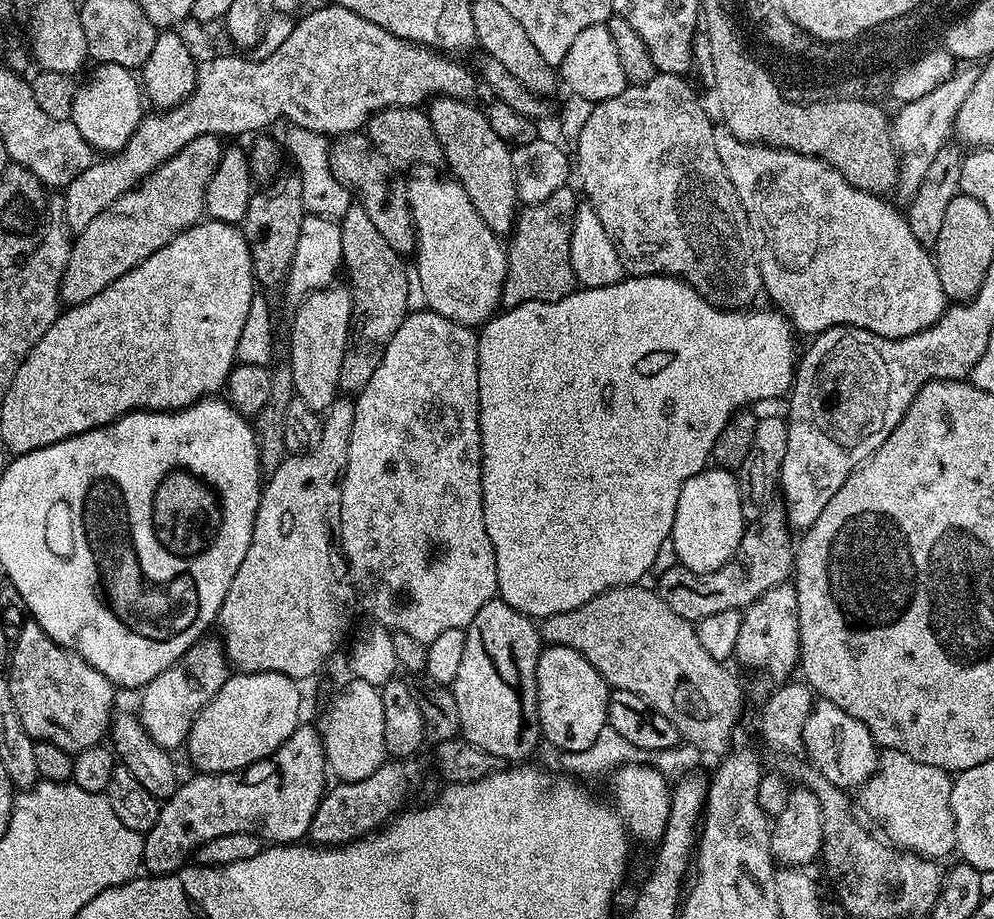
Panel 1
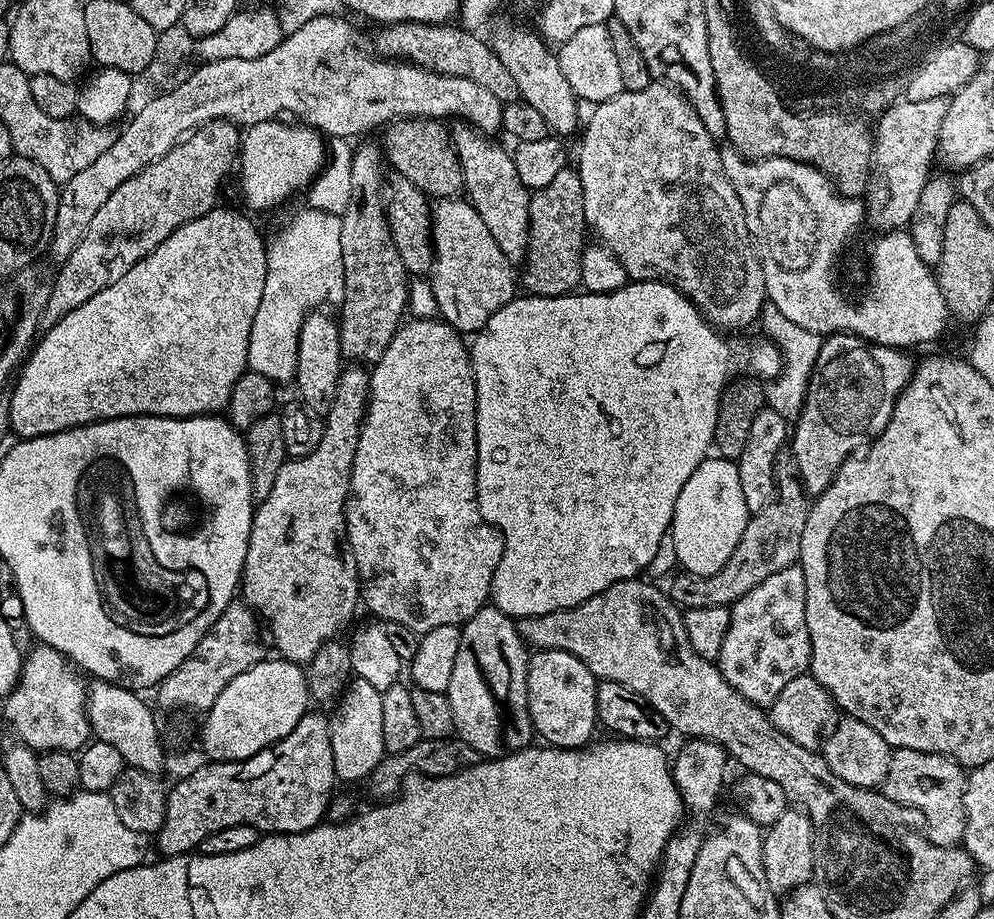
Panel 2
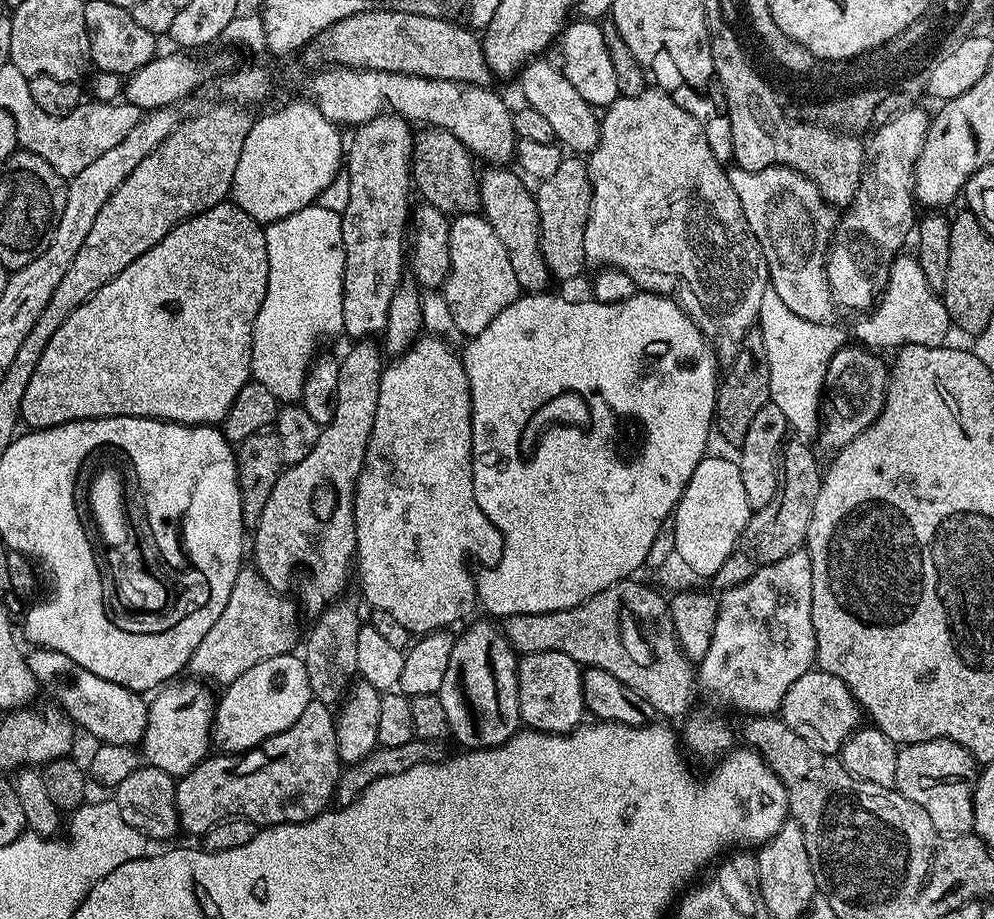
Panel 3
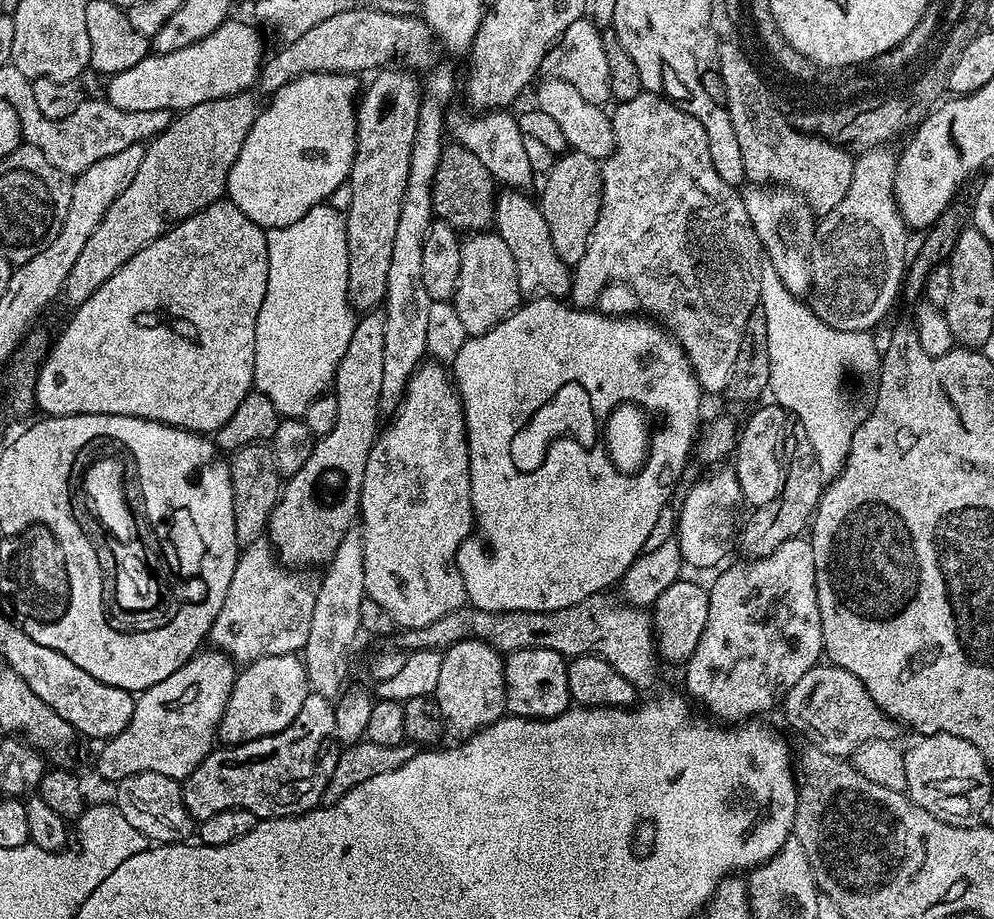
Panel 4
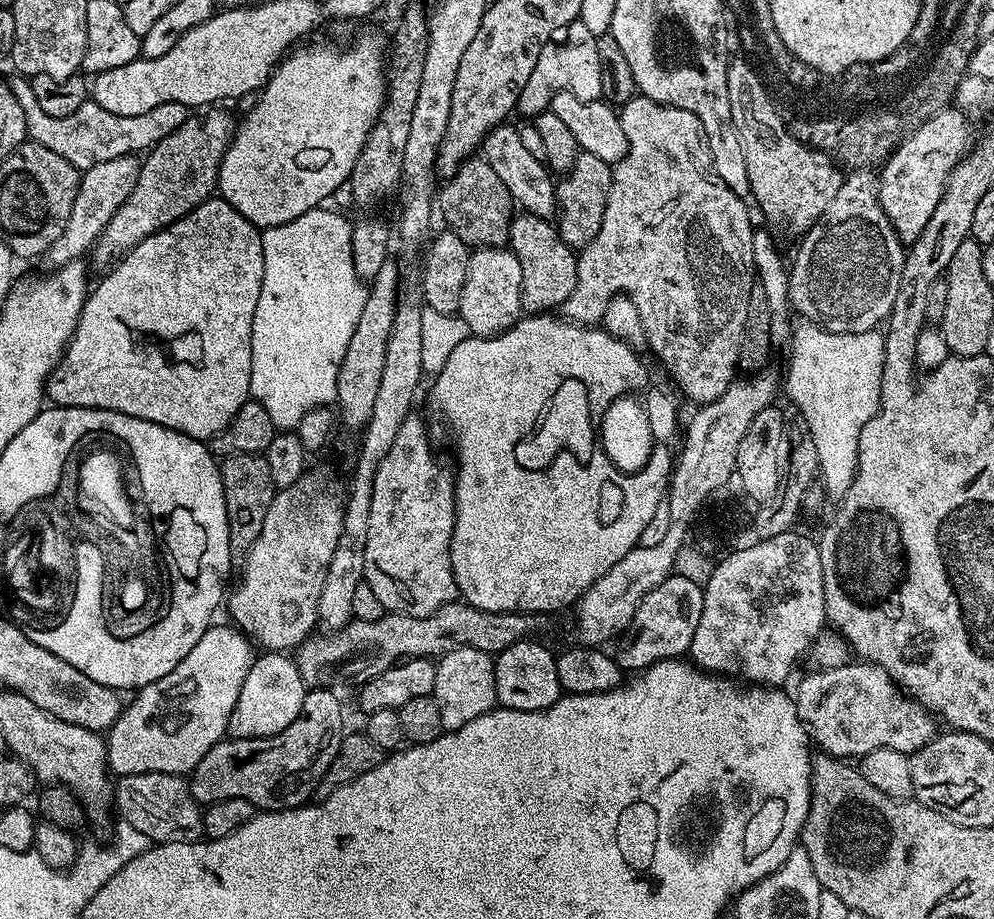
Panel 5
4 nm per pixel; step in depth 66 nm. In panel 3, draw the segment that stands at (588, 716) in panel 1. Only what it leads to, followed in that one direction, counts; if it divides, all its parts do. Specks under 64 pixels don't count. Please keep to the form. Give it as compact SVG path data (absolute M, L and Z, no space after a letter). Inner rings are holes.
M557 652L521 655L516 669L521 725L534 732L549 734L563 734L580 727L586 709L582 698L582 668L574 662L574 658Z

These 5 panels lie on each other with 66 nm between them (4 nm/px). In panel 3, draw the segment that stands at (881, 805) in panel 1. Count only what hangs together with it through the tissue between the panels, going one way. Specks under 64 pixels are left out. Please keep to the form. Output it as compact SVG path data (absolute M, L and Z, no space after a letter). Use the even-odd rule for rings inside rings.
M931 740L903 745L898 751L898 774L894 785L910 802L922 806L930 814L937 832L962 836L973 831L974 806L972 795L976 789L977 761L962 746L949 740Z

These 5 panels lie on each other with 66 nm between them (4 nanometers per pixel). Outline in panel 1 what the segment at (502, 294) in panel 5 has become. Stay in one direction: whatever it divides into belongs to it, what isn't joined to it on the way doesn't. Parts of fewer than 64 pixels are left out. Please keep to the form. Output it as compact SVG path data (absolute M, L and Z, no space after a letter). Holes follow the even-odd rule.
M416 176L413 180L407 181L408 185L408 205L412 211L412 221L416 224L416 250L414 259L416 259L416 268L414 264L414 280L420 283L420 292L424 295L424 300L429 309L438 314L442 314L446 318L450 318L455 324L466 324L469 326L483 326L496 315L501 307L500 295L504 289L506 282L506 270L508 269L508 254L505 245L502 243L501 237L495 236L490 230L490 226L486 226L486 222L482 222L482 218L478 218L478 210L474 210L474 202L470 202L470 198L466 198L466 190L462 190L462 186L456 183L455 179L447 178L443 180L440 176Z

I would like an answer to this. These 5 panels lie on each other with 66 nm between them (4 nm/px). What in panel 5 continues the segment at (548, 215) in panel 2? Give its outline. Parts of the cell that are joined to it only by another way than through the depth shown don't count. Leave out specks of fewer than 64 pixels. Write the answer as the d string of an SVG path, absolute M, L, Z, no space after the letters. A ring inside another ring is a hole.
M580 151L568 172L559 177L556 184L556 203L558 205L558 227L560 237L574 250L588 245L602 230L602 218L606 214L608 191L612 185L613 165L609 161L598 158L598 154Z

